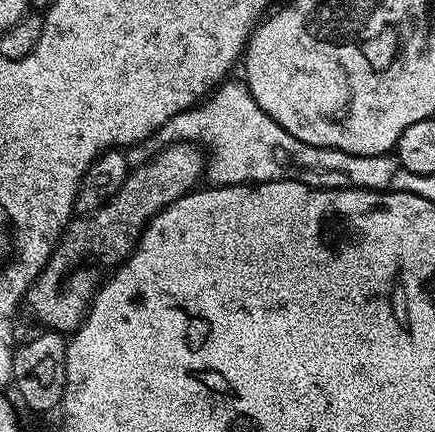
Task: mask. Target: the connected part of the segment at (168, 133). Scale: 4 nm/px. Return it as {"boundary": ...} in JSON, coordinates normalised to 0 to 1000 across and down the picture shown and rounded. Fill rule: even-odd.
{"boundary":[[[524,181],[474,225],[462,238],[444,250],[430,250],[416,264],[407,264],[356,308],[352,324],[359,336],[382,338],[405,329],[446,329],[469,345],[476,354],[471,361],[471,407],[487,428],[506,426],[607,426],[609,421],[628,421],[630,417],[690,417],[701,431],[713,435],[828,435],[830,440],[848,440],[851,444],[876,444],[897,438],[897,421],[903,419],[903,403],[915,398],[917,368],[899,352],[878,352],[876,356],[802,356],[793,347],[766,347],[747,338],[710,338],[710,329],[692,329],[692,319],[674,319],[674,310],[664,310],[664,301],[646,301],[646,292],[637,292],[637,282],[628,282],[628,273],[618,273],[618,264],[609,264],[609,255],[600,255],[600,245],[591,245],[591,236],[582,227],[577,211],[568,206],[566,192],[556,183]]]}

